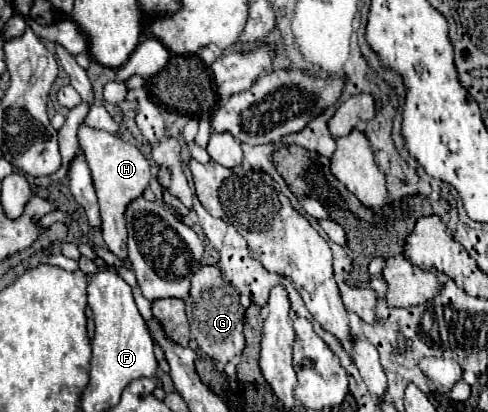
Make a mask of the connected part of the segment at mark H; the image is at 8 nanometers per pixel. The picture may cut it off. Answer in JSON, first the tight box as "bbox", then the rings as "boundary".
{"bbox":[79,124,151,258],"boundary":[[[87,124],[79,126],[79,144],[83,148],[85,160],[93,174],[93,184],[97,190],[97,200],[99,200],[99,210],[101,210],[103,240],[115,256],[127,258],[125,210],[133,200],[141,198],[143,192],[149,188],[151,164],[133,144],[123,142],[119,136],[115,136],[107,130],[97,130]]]}

